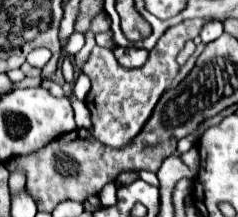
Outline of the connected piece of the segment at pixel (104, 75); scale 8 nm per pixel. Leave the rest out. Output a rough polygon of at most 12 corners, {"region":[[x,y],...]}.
{"region":[[202,26],[168,28],[146,64],[122,68],[94,46],[82,72],[92,134],[122,148],[176,78],[178,52]]}

